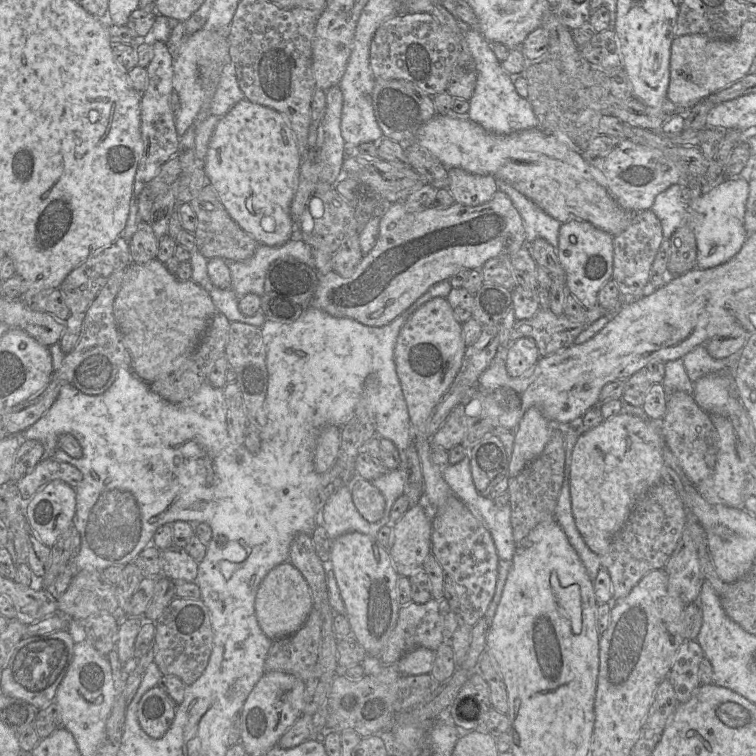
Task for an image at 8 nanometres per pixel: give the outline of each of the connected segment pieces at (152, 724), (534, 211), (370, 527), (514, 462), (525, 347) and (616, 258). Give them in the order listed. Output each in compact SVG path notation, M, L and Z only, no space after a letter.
M157 685L141 697L137 707L138 722L147 735L162 738L173 723L176 710L170 697Z
M497 180L497 186L498 190L510 198L519 212L524 224L526 244L542 238L557 249L559 229L562 223L547 214L540 206L506 181Z
M344 485L324 502L321 509L322 526L331 541L348 532L359 532L376 538L379 530L387 525L385 521L390 512L386 511L385 504L384 516L378 522L368 522L360 515L352 501L350 485Z
M536 407L526 410L514 431L513 451L508 476L517 476L544 450L552 435L552 425Z
M519 338L506 350L506 370L512 377L527 374L540 359L539 350L531 338Z
M651 209L635 213L628 227L613 237L612 278L623 297L639 298L646 290L652 264L663 239L661 222Z

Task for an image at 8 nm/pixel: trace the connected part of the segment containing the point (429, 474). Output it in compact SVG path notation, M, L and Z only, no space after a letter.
M443 297L433 298L413 312L401 328L394 348L396 372L407 404L414 444L421 461L424 497L430 513L443 506L453 493L444 480L443 473L432 462L426 426L434 409L451 387L462 365L466 348L462 323Z

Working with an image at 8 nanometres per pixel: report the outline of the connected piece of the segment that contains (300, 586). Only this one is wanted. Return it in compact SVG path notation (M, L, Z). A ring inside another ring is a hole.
M283 562L268 572L256 595L255 611L260 628L270 639L283 638L297 632L313 608L310 587L302 573L290 562Z

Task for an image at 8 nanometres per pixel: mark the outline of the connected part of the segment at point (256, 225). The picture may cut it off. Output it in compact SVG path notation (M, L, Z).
M245 98L219 119L204 170L226 212L238 226L259 244L280 246L293 238L291 203L300 165L295 136L284 115Z

